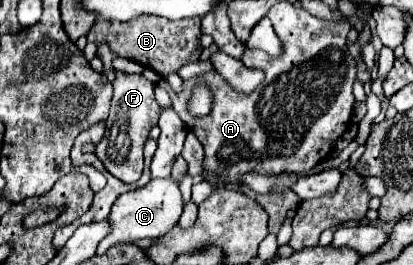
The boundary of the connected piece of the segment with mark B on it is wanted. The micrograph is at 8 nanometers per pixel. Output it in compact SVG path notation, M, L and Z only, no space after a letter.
M137 16L127 22L115 22L115 20L101 20L97 18L87 34L87 46L85 56L91 60L95 56L95 50L101 42L107 42L109 48L123 58L135 60L151 70L155 70L161 76L175 74L181 66L189 62L197 62L203 48L201 48L201 18L183 18L183 20L167 20L161 16Z

